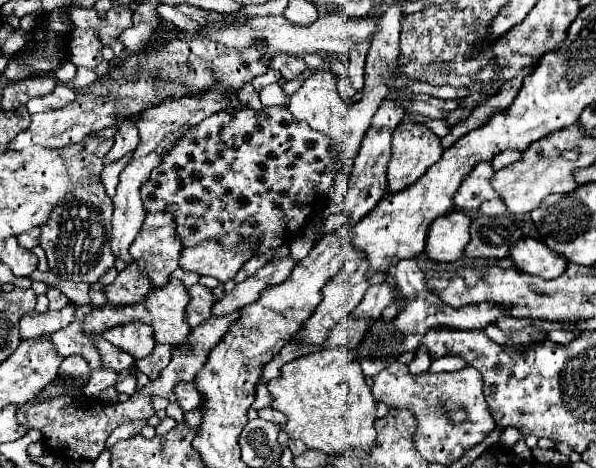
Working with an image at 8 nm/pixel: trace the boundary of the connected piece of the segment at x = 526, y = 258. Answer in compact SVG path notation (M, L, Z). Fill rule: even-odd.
M524 238L516 242L516 246L512 246L510 258L516 262L518 270L532 276L540 276L544 280L562 276L568 266L568 260L564 258L564 254L556 254L548 250L544 242L534 238Z

